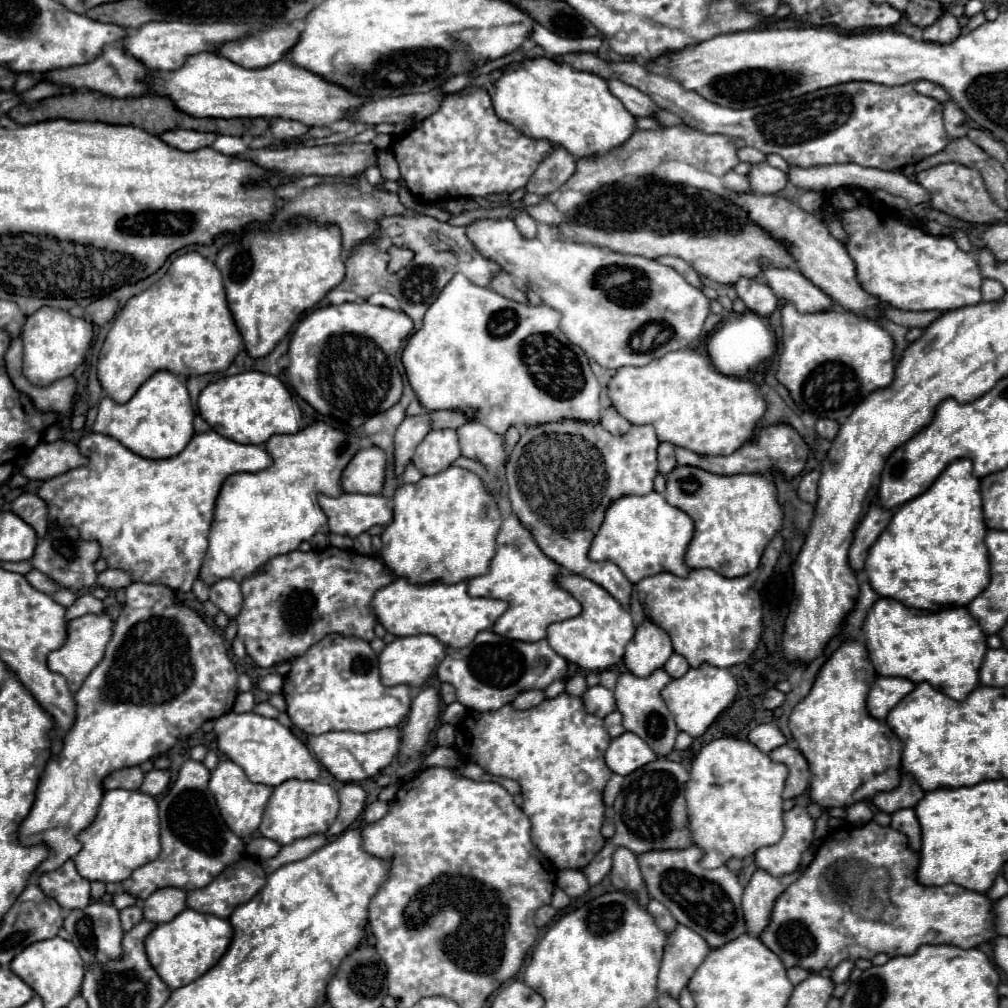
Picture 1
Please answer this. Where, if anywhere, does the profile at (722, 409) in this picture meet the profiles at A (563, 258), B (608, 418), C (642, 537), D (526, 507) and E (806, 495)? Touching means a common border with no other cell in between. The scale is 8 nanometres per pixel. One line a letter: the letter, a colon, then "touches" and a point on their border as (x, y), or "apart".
A: touches (653, 359)
B: touches (621, 415)
C: apart
D: touches (649, 424)
E: apart

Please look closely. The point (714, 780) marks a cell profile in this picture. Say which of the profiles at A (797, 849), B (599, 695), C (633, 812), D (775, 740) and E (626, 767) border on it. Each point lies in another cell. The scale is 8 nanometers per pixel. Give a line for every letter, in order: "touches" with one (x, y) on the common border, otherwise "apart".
A: touches (776, 842)
B: apart
C: touches (686, 806)
D: touches (757, 747)
E: apart

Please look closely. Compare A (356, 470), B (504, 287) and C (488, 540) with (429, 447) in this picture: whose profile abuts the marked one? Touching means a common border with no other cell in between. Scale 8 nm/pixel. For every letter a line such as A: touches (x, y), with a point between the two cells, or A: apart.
A: apart
B: apart
C: touches (438, 472)

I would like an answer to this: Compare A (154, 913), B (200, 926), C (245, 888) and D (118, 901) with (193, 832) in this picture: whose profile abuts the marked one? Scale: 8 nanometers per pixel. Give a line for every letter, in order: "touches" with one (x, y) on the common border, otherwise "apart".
A: touches (164, 888)
B: apart
C: touches (217, 875)
D: touches (129, 893)

